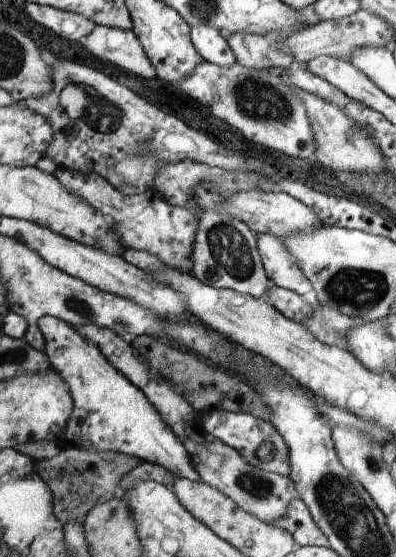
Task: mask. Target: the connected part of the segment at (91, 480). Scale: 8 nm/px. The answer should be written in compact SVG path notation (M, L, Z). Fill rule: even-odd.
M61 444L60 452L51 458L35 461L35 469L51 488L54 497L54 513L60 521L77 521L84 525L87 513L99 505L111 501L113 493L121 478L131 473L132 469L141 464L138 457L108 451L105 453L89 453L79 447L66 447Z

